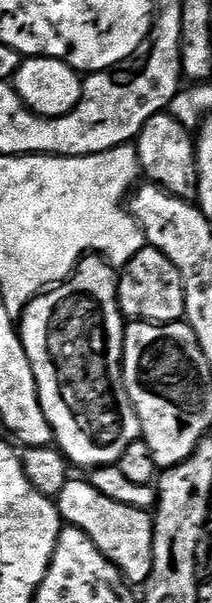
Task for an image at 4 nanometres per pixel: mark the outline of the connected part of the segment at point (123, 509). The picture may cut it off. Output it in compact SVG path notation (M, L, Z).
M68 479L67 484L57 497L59 514L64 525L81 530L89 536L93 546L119 568L120 574L132 586L146 585L149 574L153 570L153 516L150 511L133 506L125 506L121 502L113 502L113 498L105 498L101 490L91 485L90 479Z

